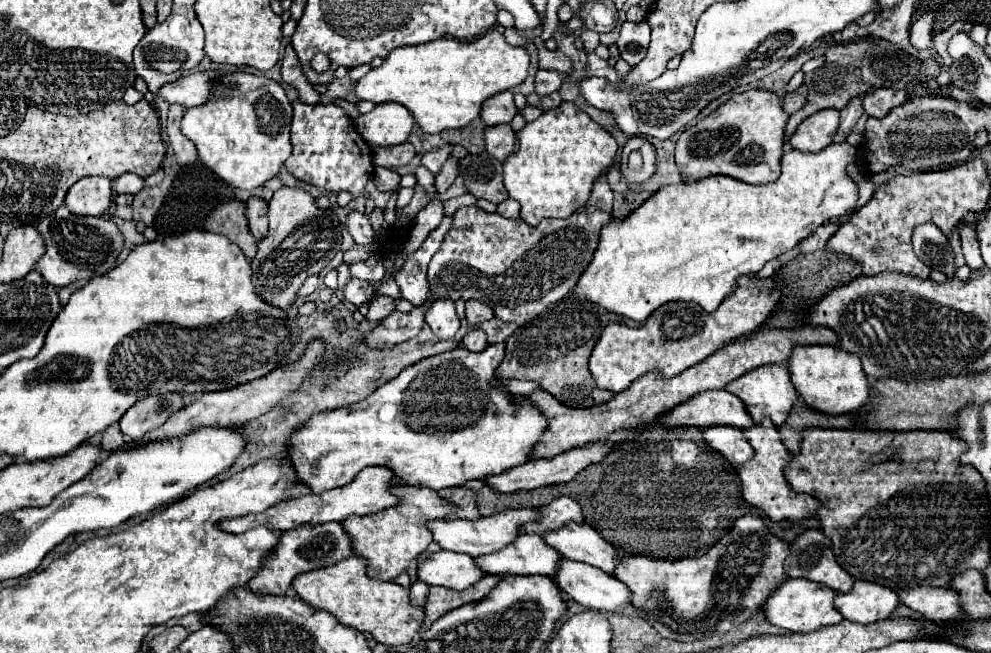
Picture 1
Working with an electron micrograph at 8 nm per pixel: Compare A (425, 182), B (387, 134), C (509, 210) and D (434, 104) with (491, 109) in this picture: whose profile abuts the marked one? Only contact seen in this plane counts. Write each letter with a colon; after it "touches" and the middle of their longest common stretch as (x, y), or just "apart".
A: apart
B: apart
C: apart
D: touches (489, 97)

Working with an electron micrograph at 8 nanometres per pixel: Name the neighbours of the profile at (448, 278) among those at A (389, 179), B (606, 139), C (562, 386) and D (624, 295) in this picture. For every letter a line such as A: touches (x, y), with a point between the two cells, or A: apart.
A: apart
B: touches (563, 217)
C: touches (544, 310)
D: touches (592, 255)

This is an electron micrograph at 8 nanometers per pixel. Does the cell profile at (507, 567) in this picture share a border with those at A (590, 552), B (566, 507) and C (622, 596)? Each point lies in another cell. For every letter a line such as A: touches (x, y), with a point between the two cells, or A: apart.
A: touches (552, 546)
B: touches (532, 533)
C: touches (557, 567)

